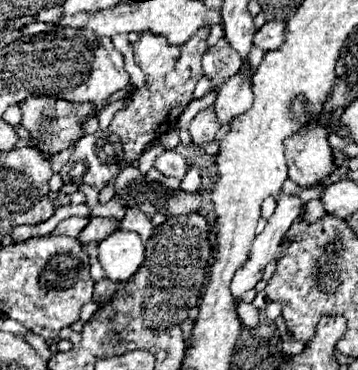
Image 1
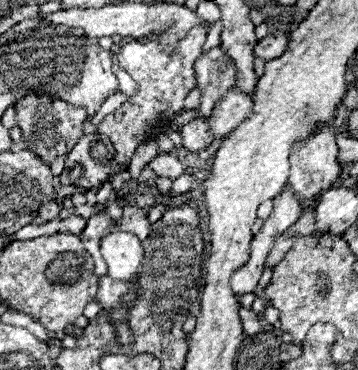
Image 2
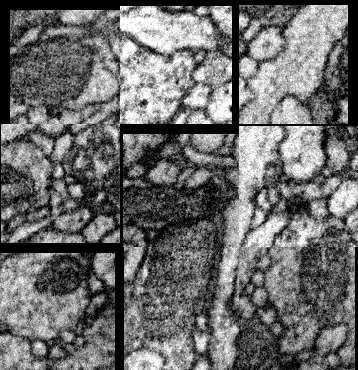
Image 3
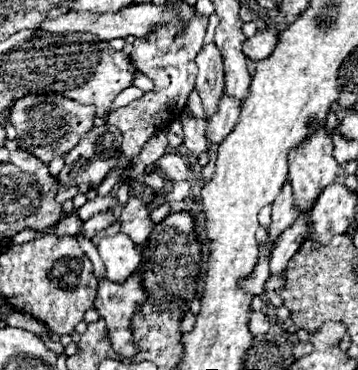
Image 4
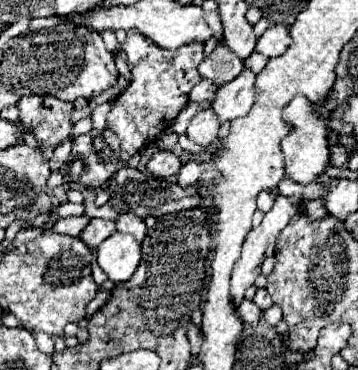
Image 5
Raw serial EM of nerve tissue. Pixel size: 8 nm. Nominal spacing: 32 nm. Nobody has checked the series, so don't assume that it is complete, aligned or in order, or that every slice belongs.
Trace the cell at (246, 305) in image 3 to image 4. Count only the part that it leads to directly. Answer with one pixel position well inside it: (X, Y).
(260, 325)

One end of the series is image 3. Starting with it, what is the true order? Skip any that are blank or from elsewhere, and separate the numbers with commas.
3, 5, 1, 2, 4

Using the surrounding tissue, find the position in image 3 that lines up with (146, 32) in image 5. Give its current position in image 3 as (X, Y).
(139, 37)

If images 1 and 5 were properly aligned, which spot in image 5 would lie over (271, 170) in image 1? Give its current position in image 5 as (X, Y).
(268, 170)

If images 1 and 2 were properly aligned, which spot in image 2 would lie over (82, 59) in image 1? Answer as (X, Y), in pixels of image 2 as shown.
(74, 57)

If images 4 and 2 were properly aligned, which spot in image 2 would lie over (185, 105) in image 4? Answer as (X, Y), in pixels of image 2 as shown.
(181, 109)

